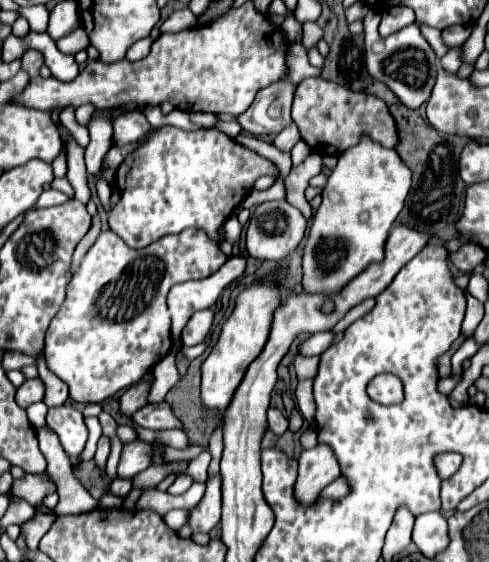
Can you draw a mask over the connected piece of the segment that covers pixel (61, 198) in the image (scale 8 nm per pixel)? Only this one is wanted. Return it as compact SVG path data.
M46 189L42 195L40 195L40 199L38 199L38 203L34 205L34 207L52 207L52 205L60 205L60 203L66 203L70 197L66 195L66 193L60 193L60 191L56 191L56 189Z

